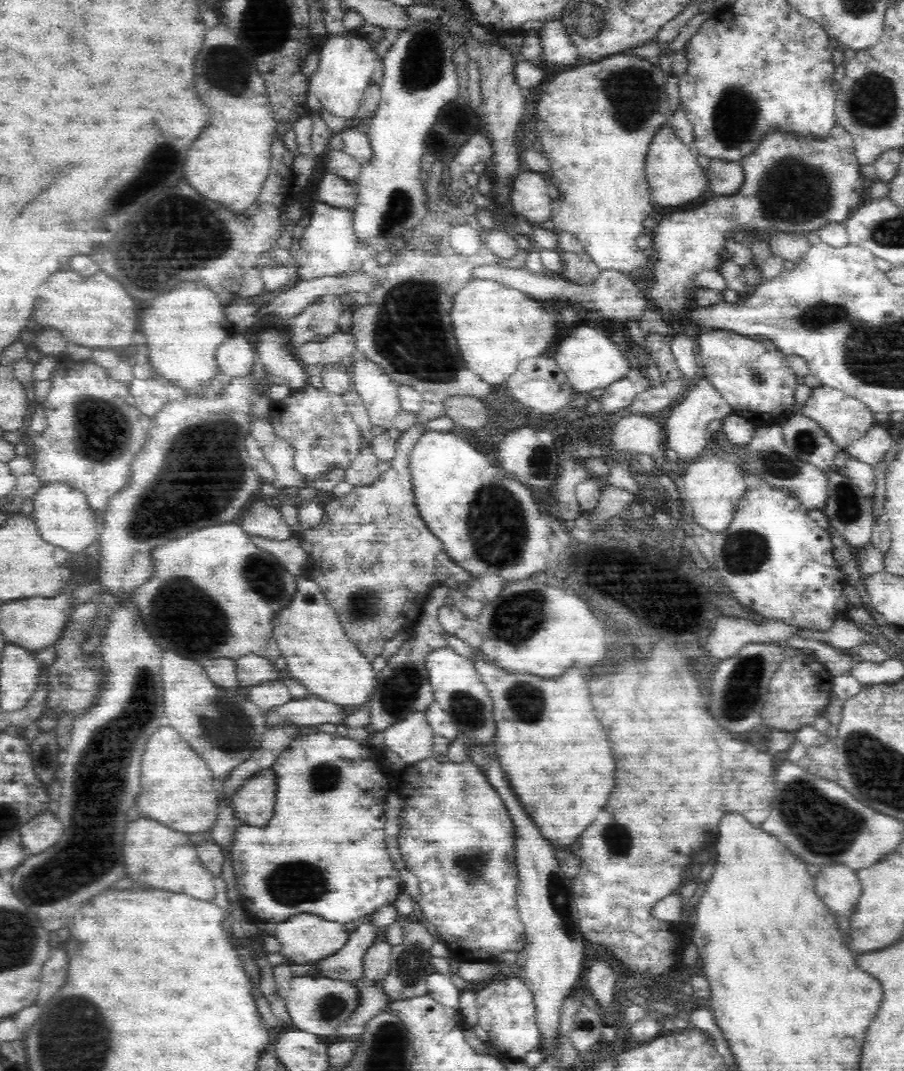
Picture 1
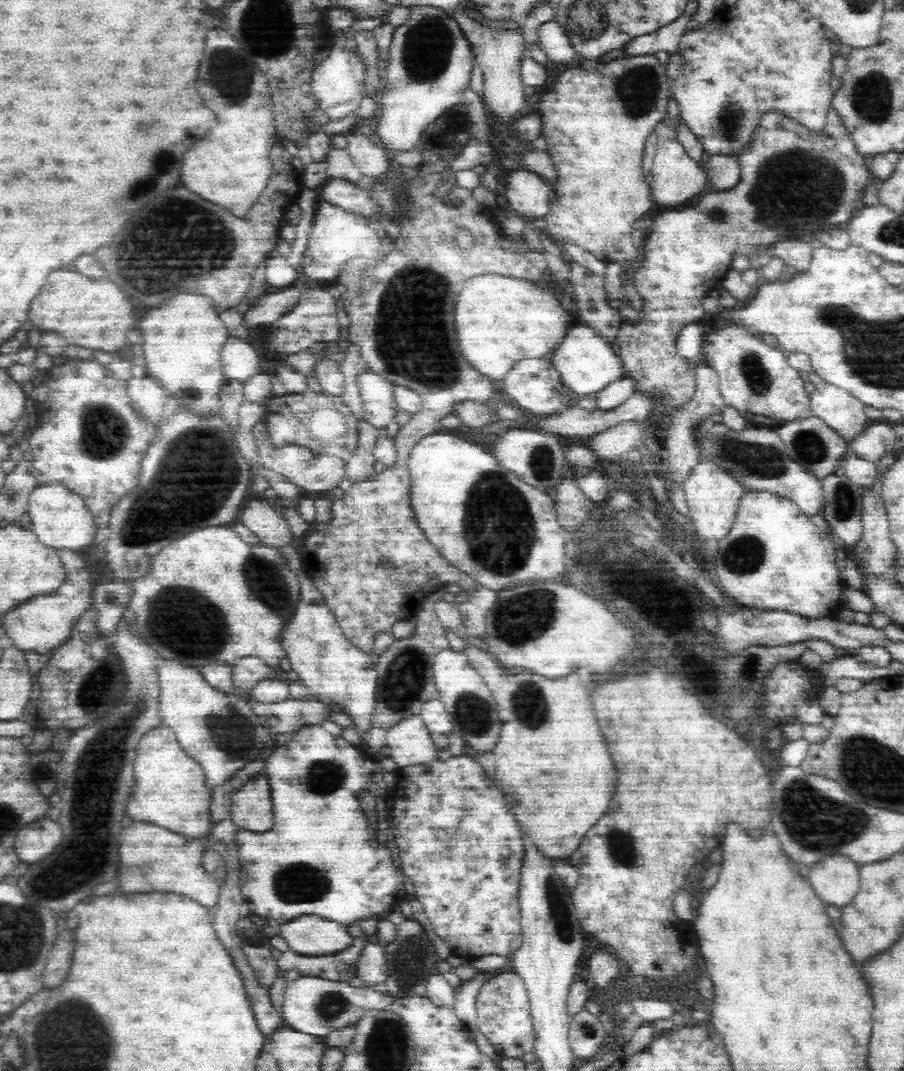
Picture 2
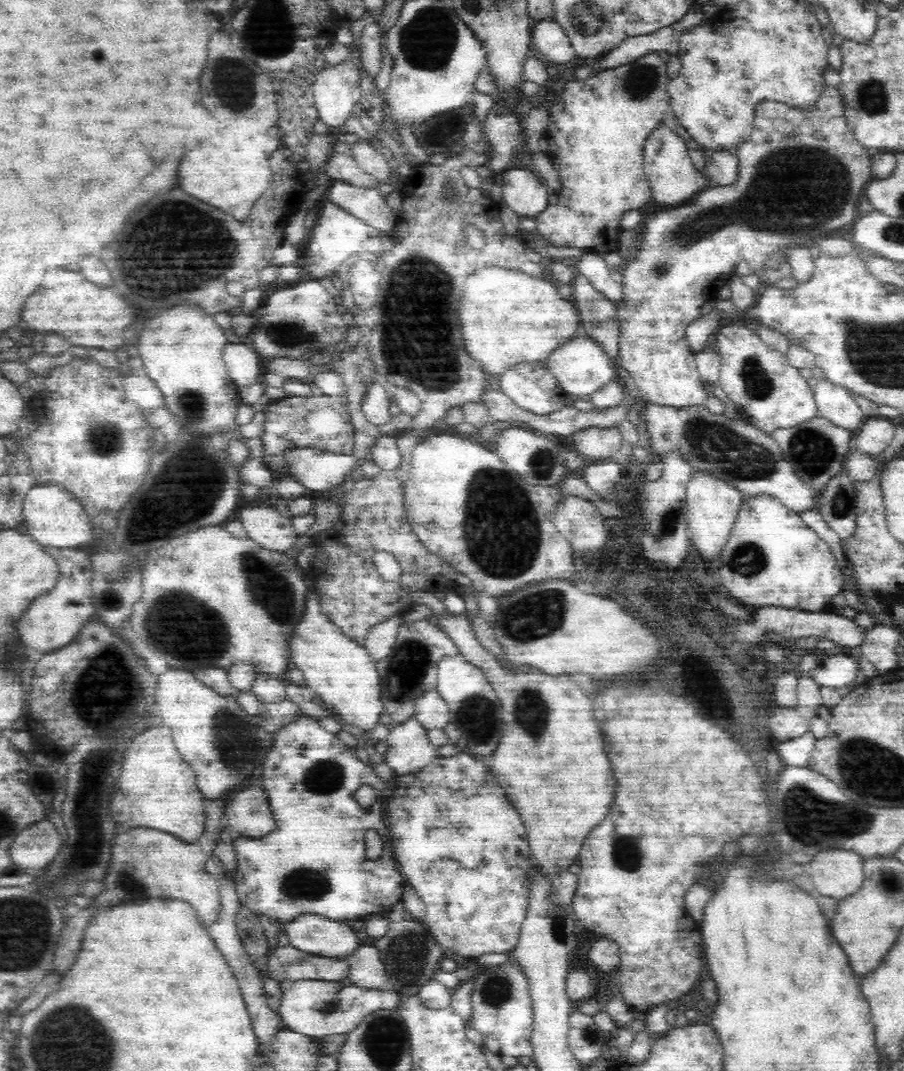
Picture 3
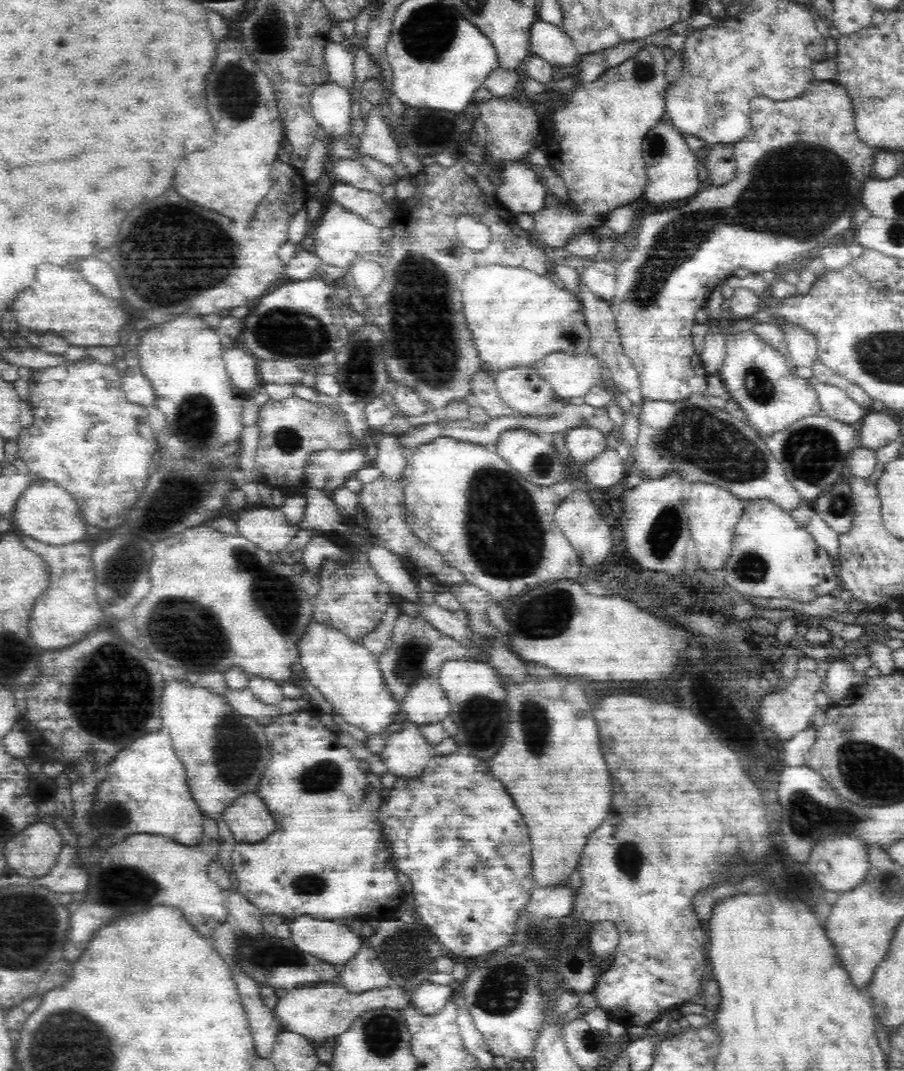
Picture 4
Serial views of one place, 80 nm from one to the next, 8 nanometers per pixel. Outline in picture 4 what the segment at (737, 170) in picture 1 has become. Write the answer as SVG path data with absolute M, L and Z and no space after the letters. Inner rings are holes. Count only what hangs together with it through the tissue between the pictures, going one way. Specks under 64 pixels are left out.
M733 145L710 147L708 155L703 158L703 164L712 187L724 186L728 182L732 182L737 175L737 162L735 161Z

